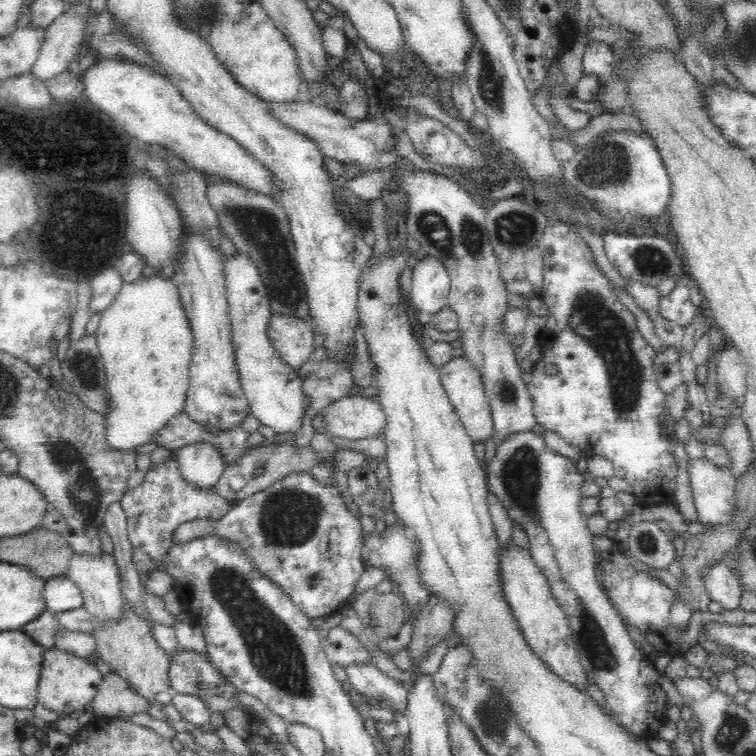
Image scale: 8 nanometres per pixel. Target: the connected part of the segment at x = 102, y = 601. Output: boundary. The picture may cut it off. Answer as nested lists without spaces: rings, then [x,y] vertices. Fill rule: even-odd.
[[[72,551],[66,575],[80,589],[83,607],[93,617],[94,623],[122,620],[126,602],[121,593],[120,571],[112,555],[104,552],[90,555],[90,553]]]

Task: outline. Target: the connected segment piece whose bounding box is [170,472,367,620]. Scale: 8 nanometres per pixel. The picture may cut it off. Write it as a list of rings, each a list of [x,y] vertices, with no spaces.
[[[311,472],[287,474],[268,488],[235,502],[220,520],[194,519],[184,522],[174,530],[170,540],[183,543],[210,534],[237,542],[251,558],[254,568],[277,584],[300,609],[300,613],[311,620],[336,613],[342,606],[348,606],[358,579],[367,568],[362,556],[364,535],[360,521],[348,511],[337,484],[320,484]]]

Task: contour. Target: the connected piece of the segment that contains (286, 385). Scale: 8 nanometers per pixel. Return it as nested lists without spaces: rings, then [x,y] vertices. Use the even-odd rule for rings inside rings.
[[[236,252],[234,256],[225,257],[223,262],[225,287],[227,290],[227,301],[229,315],[231,318],[232,344],[234,347],[234,356],[237,370],[240,375],[240,382],[246,398],[248,399],[251,415],[260,421],[260,424],[269,426],[275,434],[290,433],[290,438],[301,429],[303,418],[305,417],[304,393],[301,385],[300,376],[297,370],[292,369],[286,364],[276,349],[272,346],[271,340],[267,335],[269,320],[272,316],[269,296],[256,265],[250,261],[246,254]]]

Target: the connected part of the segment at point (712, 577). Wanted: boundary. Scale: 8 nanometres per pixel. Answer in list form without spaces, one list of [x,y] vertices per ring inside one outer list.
[[[716,562],[704,574],[704,587],[708,589],[711,600],[715,600],[724,610],[736,610],[740,607],[742,588],[730,567],[724,562]]]

